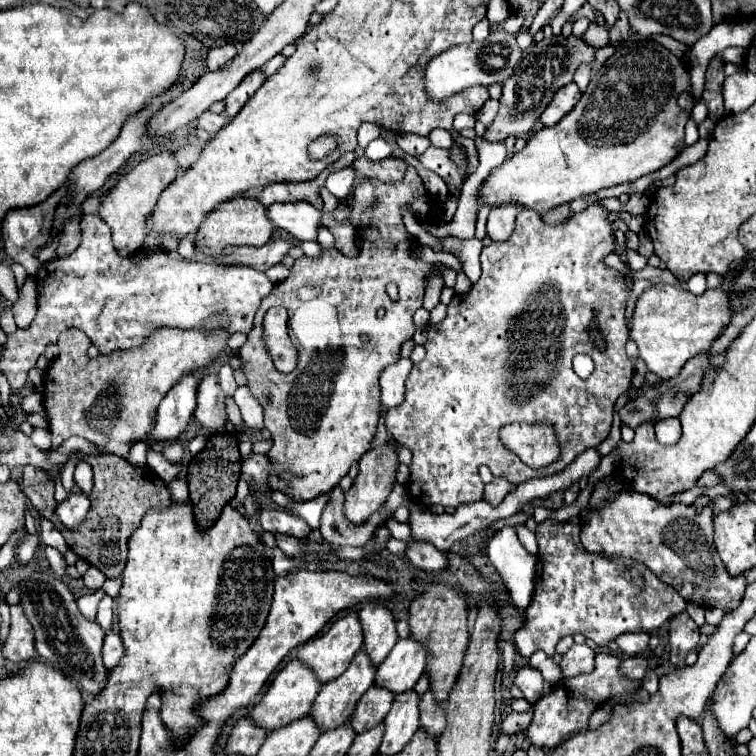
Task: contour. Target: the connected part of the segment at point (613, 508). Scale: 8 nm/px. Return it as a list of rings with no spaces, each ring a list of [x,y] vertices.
[[[619,493],[601,511],[589,511],[589,521],[583,525],[581,541],[591,553],[611,557],[615,561],[641,561],[663,583],[673,585],[685,599],[701,607],[735,609],[745,593],[747,581],[743,575],[731,577],[713,543],[713,507],[705,505],[699,513],[693,505],[673,503],[661,505],[643,493]]]

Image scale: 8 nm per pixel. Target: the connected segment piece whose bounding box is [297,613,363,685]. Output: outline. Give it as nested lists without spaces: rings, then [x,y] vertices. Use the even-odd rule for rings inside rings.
[[[349,613],[341,619],[337,619],[329,631],[319,633],[317,637],[309,639],[305,645],[299,647],[297,659],[303,661],[303,665],[309,665],[309,669],[315,673],[315,677],[325,685],[331,679],[337,679],[351,663],[351,659],[355,657],[355,653],[363,647],[363,631],[361,631],[361,623],[359,617],[355,613]]]

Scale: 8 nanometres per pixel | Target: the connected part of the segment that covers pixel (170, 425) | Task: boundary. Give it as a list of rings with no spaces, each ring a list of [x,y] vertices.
[[[195,373],[183,375],[181,381],[165,395],[157,409],[157,423],[153,427],[155,441],[175,441],[189,425],[195,411],[199,377]]]

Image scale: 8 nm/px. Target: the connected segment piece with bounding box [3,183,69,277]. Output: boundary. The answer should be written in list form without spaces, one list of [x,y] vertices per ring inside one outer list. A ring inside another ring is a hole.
[[[65,183],[59,191],[55,191],[49,199],[45,199],[43,203],[35,205],[35,207],[29,207],[29,209],[15,209],[15,211],[9,211],[5,221],[3,221],[3,245],[5,245],[5,253],[15,261],[15,263],[21,263],[27,273],[31,277],[37,275],[41,263],[37,261],[35,253],[39,247],[45,247],[47,241],[49,241],[49,235],[51,235],[51,229],[53,229],[53,215],[55,215],[55,209],[57,205],[61,203],[61,199],[69,193],[69,183]]]

